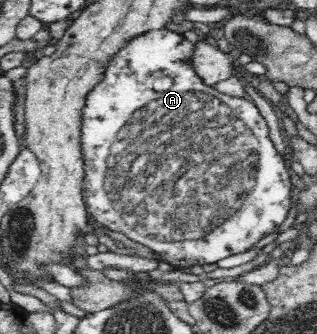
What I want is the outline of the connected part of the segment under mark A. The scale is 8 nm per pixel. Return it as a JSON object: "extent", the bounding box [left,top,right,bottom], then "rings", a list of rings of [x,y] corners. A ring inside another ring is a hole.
{"extent":[80,29,292,268],"rings":[[[154,29],[148,33],[133,36],[132,40],[128,40],[128,44],[124,44],[116,54],[112,54],[100,82],[86,93],[84,106],[80,113],[80,154],[83,158],[85,174],[82,195],[85,198],[90,218],[95,224],[102,224],[110,230],[122,232],[134,242],[148,246],[158,255],[159,261],[168,262],[175,268],[214,264],[218,260],[246,252],[252,244],[274,232],[288,218],[288,214],[292,210],[290,174],[284,159],[278,155],[274,144],[268,137],[266,121],[249,97],[231,97],[218,92],[214,85],[208,86],[204,83],[192,64],[194,46],[195,44],[186,40],[182,34],[169,29]]]}

